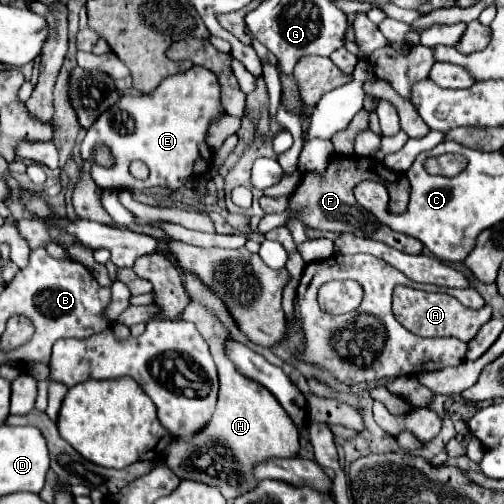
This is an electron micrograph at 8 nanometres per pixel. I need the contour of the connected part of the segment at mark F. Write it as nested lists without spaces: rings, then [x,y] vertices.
[[[333,154],[329,158],[329,164],[327,164],[323,174],[305,172],[301,176],[295,192],[289,196],[287,212],[295,214],[295,220],[303,222],[309,228],[331,230],[331,232],[353,232],[355,236],[365,236],[365,238],[385,242],[385,244],[389,244],[401,252],[407,252],[407,254],[421,254],[423,244],[419,240],[405,236],[405,234],[399,234],[399,232],[393,232],[391,228],[379,224],[379,220],[373,214],[369,214],[367,210],[363,210],[363,206],[357,204],[357,200],[353,196],[353,186],[361,180],[367,180],[367,178],[383,182],[389,190],[391,202],[409,202],[409,190],[411,188],[409,188],[409,180],[405,174],[387,170],[387,166],[377,158]]]

